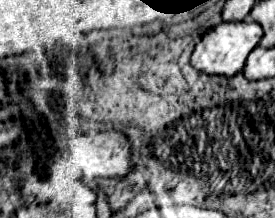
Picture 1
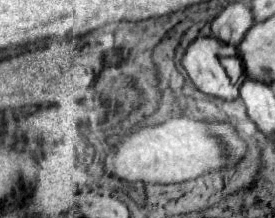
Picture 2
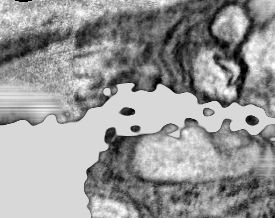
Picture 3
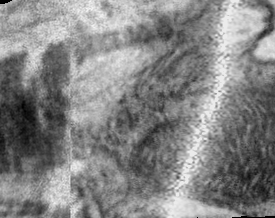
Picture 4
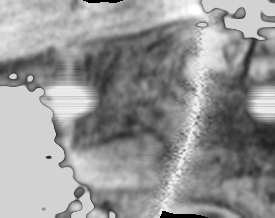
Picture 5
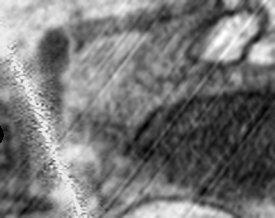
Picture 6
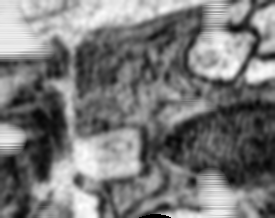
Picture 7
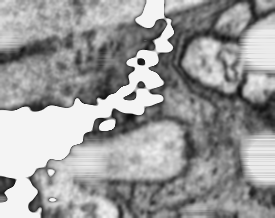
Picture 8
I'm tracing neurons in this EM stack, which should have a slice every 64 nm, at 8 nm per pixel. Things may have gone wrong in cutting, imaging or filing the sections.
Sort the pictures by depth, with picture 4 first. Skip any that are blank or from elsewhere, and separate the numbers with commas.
4, 6, 1, 7, 5, 8, 2, 3

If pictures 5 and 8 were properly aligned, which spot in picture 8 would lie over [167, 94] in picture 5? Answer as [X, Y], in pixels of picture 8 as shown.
[169, 84]

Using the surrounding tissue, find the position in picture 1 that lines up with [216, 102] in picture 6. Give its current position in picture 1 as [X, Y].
[219, 108]

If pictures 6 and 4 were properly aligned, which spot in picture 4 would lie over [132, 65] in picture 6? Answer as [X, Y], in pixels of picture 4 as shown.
[132, 81]

